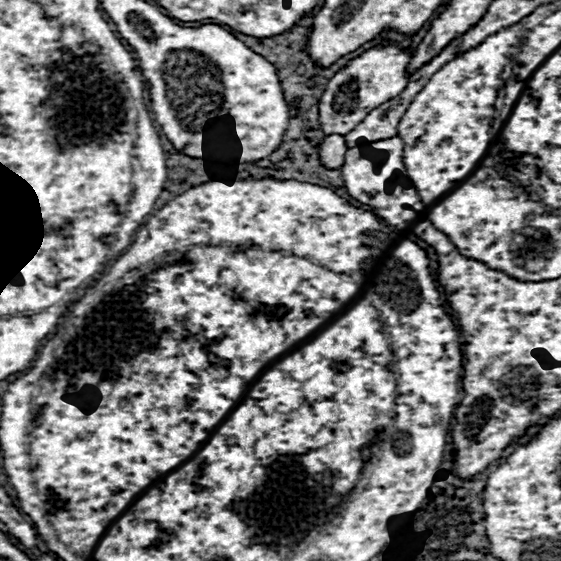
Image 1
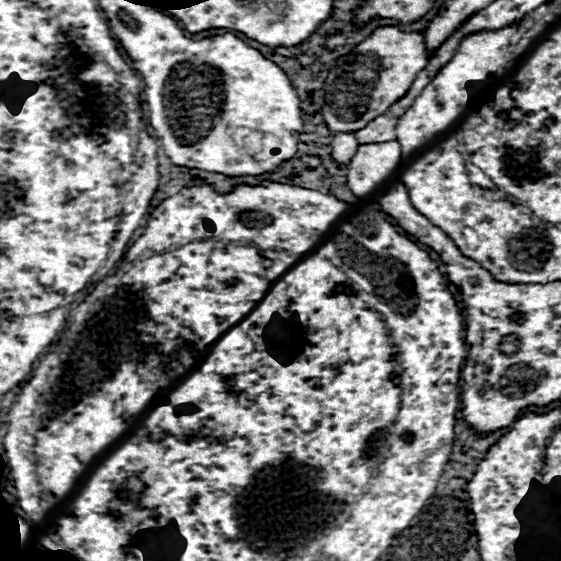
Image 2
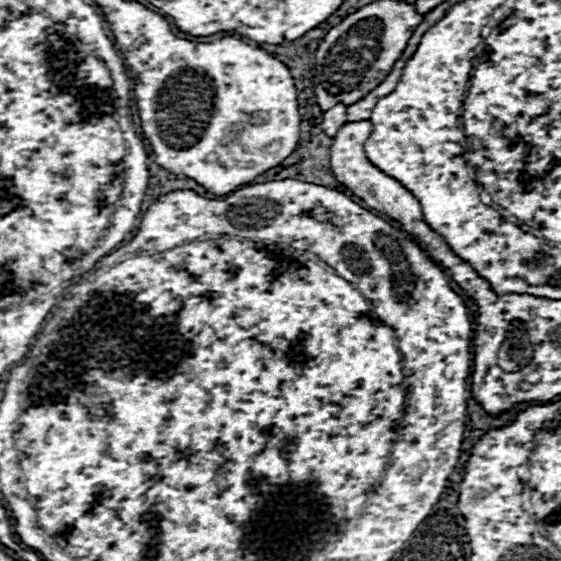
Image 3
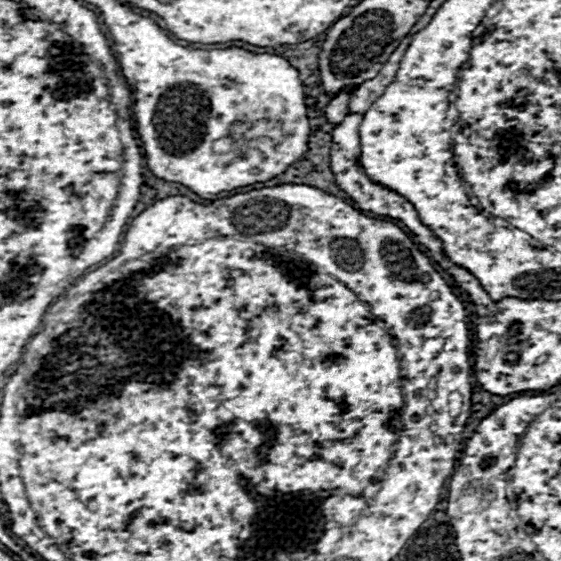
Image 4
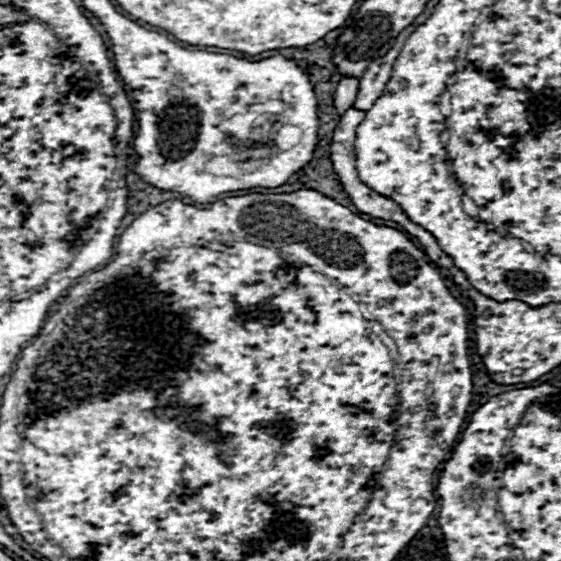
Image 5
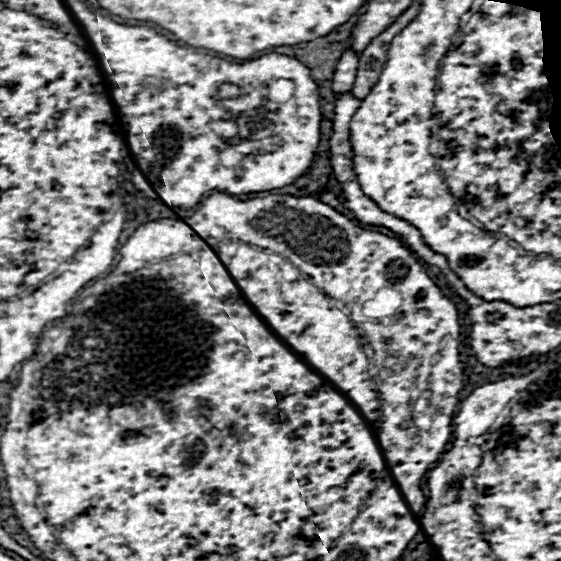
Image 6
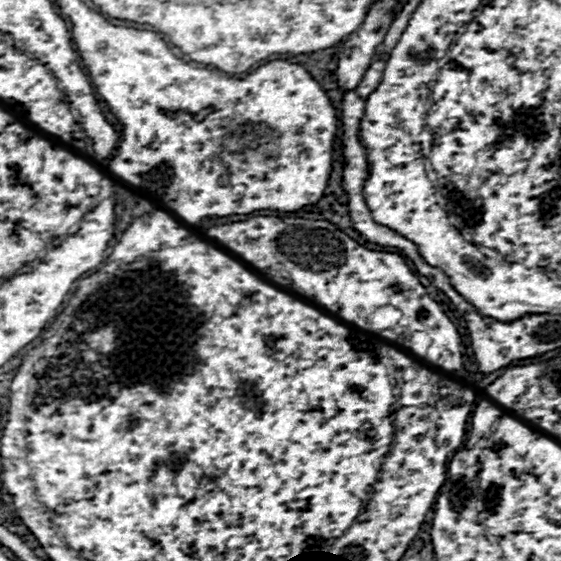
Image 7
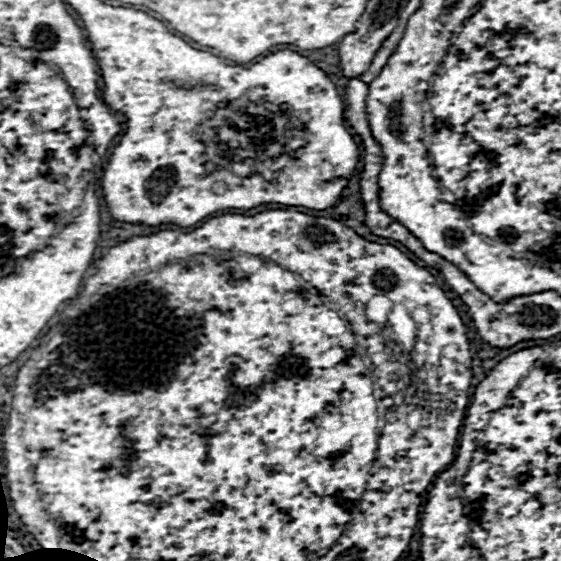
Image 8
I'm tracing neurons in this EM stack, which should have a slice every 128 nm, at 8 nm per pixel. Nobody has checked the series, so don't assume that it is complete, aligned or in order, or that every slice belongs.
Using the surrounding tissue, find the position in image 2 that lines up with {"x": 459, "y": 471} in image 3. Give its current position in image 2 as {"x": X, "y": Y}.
{"x": 454, "y": 466}

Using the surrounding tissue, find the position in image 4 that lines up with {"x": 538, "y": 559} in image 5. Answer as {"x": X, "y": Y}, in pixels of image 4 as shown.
{"x": 538, "y": 559}

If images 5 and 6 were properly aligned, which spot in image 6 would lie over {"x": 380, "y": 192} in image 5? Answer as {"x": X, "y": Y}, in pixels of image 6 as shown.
{"x": 372, "y": 189}

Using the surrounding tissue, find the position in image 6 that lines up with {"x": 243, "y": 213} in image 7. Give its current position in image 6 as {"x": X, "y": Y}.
{"x": 245, "y": 196}

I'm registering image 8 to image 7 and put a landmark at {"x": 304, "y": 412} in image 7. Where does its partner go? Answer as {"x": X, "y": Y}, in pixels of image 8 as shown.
{"x": 298, "y": 422}

